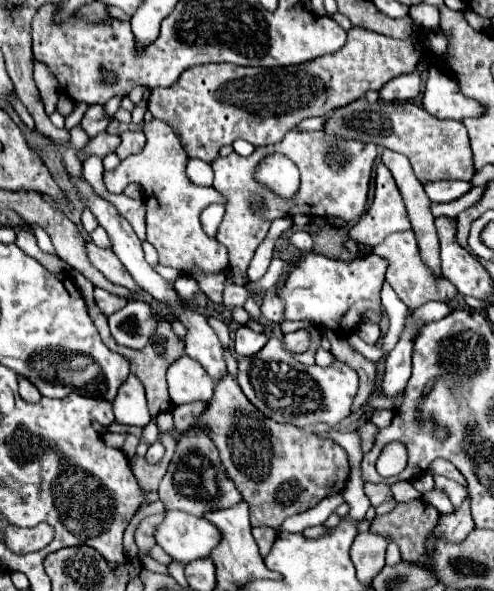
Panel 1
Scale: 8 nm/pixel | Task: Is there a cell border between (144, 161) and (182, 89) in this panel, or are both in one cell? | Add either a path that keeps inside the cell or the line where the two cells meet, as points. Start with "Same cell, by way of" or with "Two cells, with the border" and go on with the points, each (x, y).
Two cells, with the border (154, 119), (159, 119), (172, 127), (174, 133), (180, 138), (188, 159)

